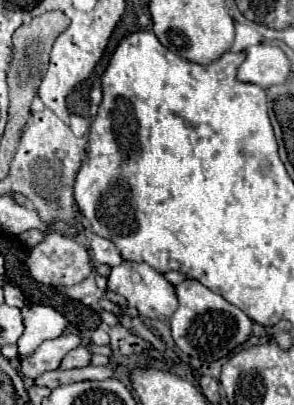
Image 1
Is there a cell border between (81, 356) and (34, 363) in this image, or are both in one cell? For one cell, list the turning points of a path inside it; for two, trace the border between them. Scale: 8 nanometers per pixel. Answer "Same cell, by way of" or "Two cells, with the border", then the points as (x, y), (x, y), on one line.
Two cells, with the border (60, 367), (63, 358), (71, 350), (82, 345), (84, 341)

